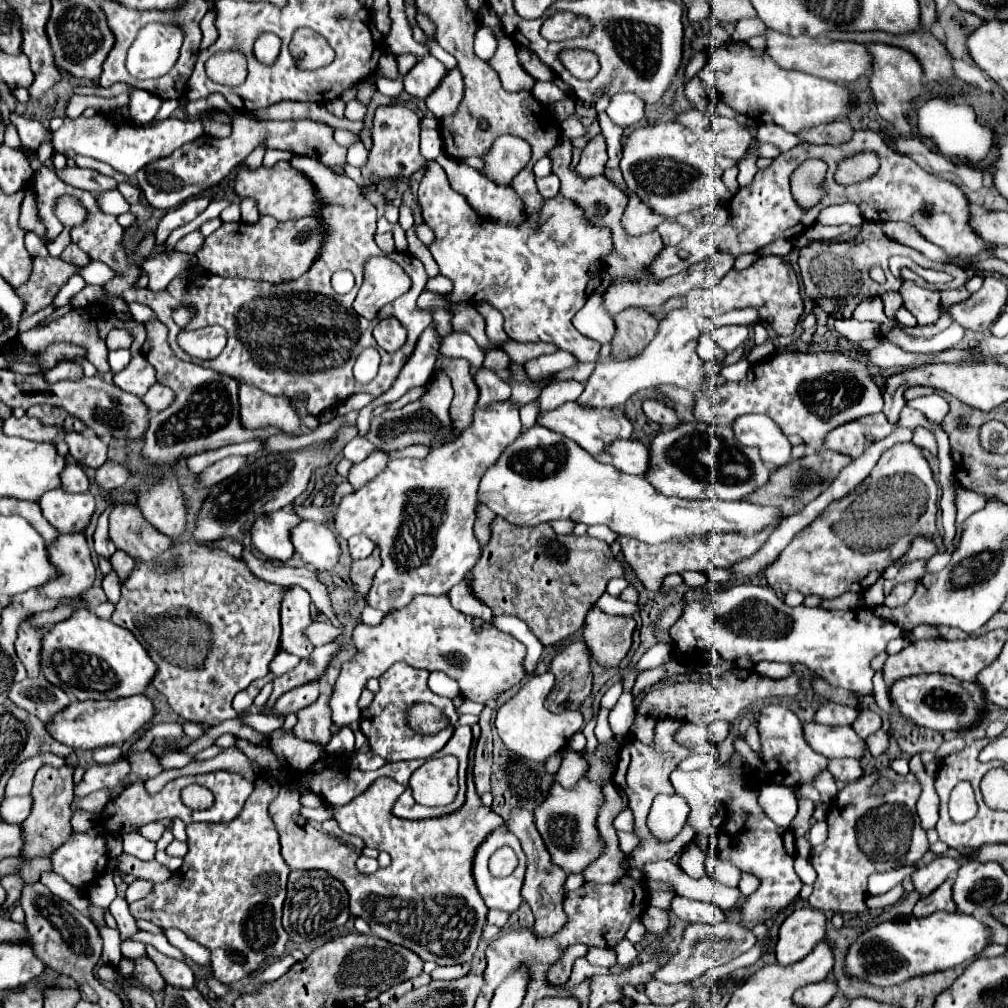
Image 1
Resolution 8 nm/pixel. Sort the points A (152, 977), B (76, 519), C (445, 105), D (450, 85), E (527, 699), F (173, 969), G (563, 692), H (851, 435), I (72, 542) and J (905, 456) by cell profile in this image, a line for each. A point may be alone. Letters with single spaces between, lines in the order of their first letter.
A
B
C D
E
F
G
H
I
J

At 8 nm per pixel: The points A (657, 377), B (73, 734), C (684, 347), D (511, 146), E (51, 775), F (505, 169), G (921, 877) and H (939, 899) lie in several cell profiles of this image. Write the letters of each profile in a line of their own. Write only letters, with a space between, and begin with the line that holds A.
A C
B
D F
E
G
H

